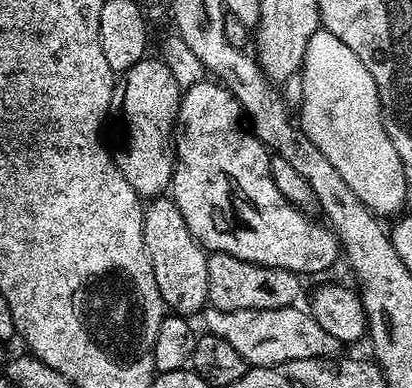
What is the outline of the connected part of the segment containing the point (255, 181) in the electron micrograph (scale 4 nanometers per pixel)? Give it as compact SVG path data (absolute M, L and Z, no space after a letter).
M203 79L185 88L181 94L180 112L176 115L176 168L172 174L170 198L182 212L186 229L190 229L201 247L212 253L226 253L230 257L238 257L263 267L281 267L304 277L330 270L336 258L339 260L342 255L336 232L327 225L319 227L312 223L316 221L290 205L286 197L278 193L278 185L274 185L274 177L270 173L272 159L268 148L242 122L242 108L237 99L223 84L209 81Z

